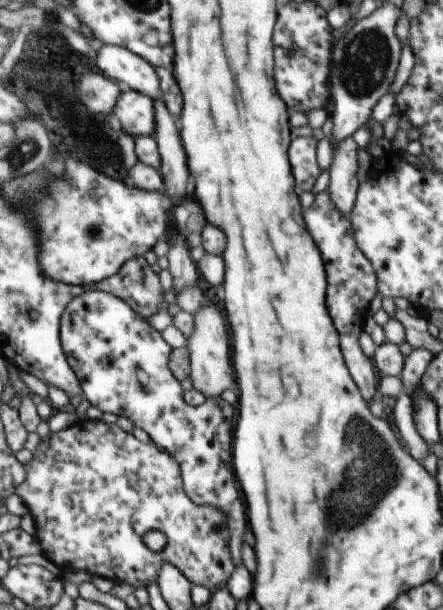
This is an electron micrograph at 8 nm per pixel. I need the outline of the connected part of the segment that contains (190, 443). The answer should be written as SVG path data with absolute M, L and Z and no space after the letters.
M91 289L69 300L59 316L59 340L66 363L78 378L82 389L82 398L102 413L111 413L124 417L133 426L141 429L157 448L165 450L179 466L182 490L199 506L217 508L226 520L227 550L231 562L241 566L241 538L247 528L245 520L245 504L241 500L234 468L231 468L231 436L233 431L233 408L219 397L207 398L203 404L195 407L187 405L181 398L179 382L170 372L169 358L172 349L165 343L159 332L149 326L148 320L139 316L113 294Z

